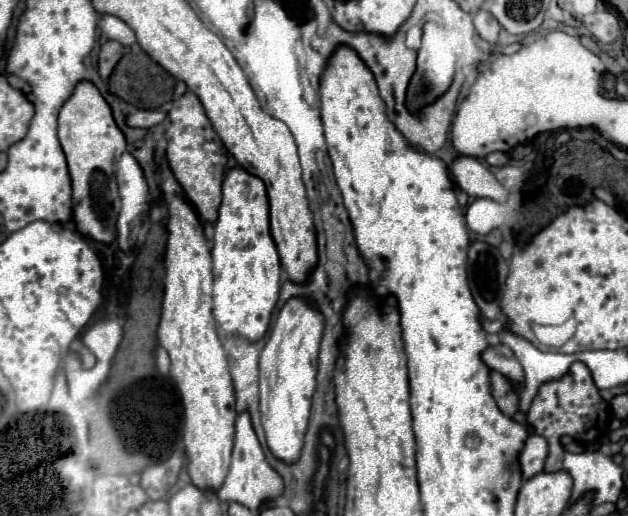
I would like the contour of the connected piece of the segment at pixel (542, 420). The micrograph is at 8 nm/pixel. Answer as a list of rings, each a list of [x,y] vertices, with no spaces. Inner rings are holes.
[[[573,363],[571,371],[557,381],[545,383],[529,409],[529,423],[533,425],[537,435],[543,435],[549,443],[549,457],[545,463],[545,471],[559,471],[563,467],[563,449],[559,439],[569,435],[579,443],[597,443],[607,433],[609,421],[609,405],[601,399],[597,387],[593,385],[591,373],[585,365]]]

